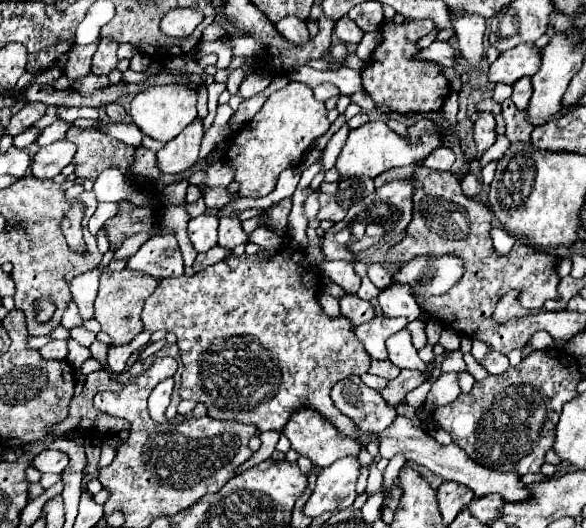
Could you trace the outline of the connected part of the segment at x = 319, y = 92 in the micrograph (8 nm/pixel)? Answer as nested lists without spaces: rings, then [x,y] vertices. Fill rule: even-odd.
[[[322,83],[322,85],[314,87],[314,97],[318,97],[320,101],[326,101],[326,99],[330,99],[334,95],[340,95],[340,89],[336,85],[332,85],[332,83]]]

